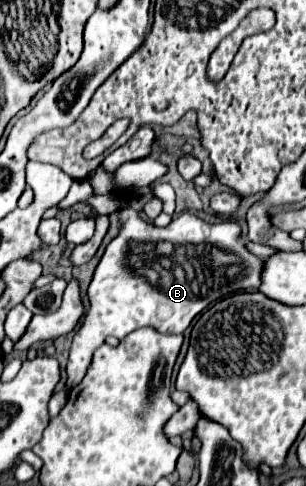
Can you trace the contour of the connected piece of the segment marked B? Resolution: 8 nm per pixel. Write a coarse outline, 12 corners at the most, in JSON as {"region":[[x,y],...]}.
{"region":[[121,209],[67,363],[105,339],[183,333],[255,291],[261,259],[237,222],[157,227]]}

